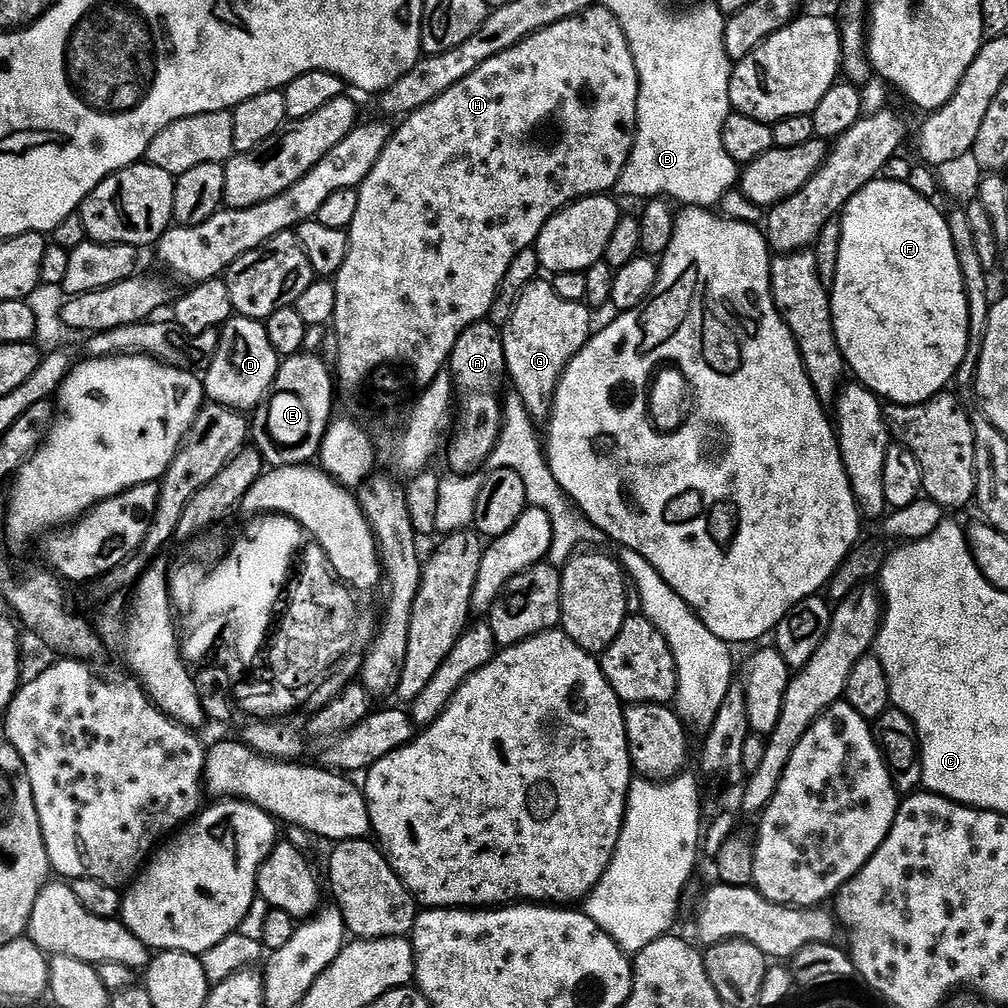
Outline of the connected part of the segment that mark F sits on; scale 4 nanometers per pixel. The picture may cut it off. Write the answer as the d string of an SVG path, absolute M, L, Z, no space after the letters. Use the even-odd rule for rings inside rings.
M877 178L870 181L858 194L854 194L845 204L840 225L842 238L838 250L838 270L830 285L832 297L832 321L838 338L838 346L844 355L844 363L857 381L880 397L881 401L894 404L921 404L939 396L949 387L948 383L957 379L962 362L968 353L968 333L970 332L970 314L968 313L968 291L962 278L962 270L958 266L958 254L954 250L954 242L950 234L948 216L932 205L927 196L918 194L907 182L900 184L896 180Z

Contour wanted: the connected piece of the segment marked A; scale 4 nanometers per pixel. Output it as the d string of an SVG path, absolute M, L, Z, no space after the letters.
M491 322L470 326L458 338L450 361L450 384L454 389L454 404L460 407L460 417L455 417L452 445L448 448L449 473L471 477L480 467L484 468L491 452L499 442L503 422L502 389L506 384L506 354L501 329Z

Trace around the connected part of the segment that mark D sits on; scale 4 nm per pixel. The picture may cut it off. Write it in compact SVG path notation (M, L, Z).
M236 316L228 321L223 328L219 329L220 341L218 350L212 355L212 361L208 363L203 373L204 395L211 403L221 404L227 408L235 408L237 412L251 413L251 408L256 408L265 403L266 397L272 391L272 383L280 369L282 358L270 346L270 334L266 334L263 323L251 320L245 316Z

